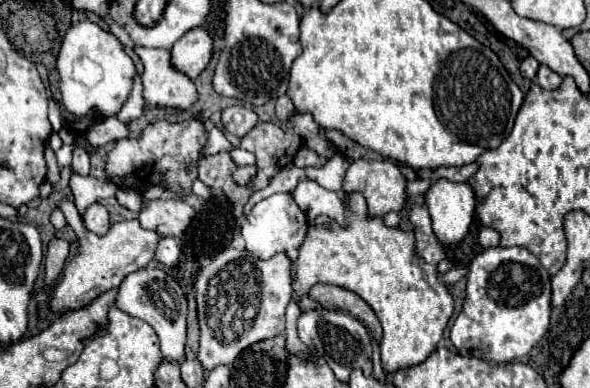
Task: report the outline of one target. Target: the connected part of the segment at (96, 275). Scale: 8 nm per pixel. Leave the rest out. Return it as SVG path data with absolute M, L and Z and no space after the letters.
M69 197L59 199L59 209L63 211L67 223L71 225L71 229L79 237L79 253L65 267L65 277L59 283L59 287L55 289L55 295L51 299L51 309L59 311L59 313L87 305L103 291L117 287L121 283L121 279L125 279L125 275L143 269L149 261L153 261L153 251L157 249L157 243L163 237L163 235L157 235L157 231L143 229L141 223L137 223L137 219L115 223L115 225L111 225L111 229L103 237L97 237L95 233L87 231L81 225L79 213Z

